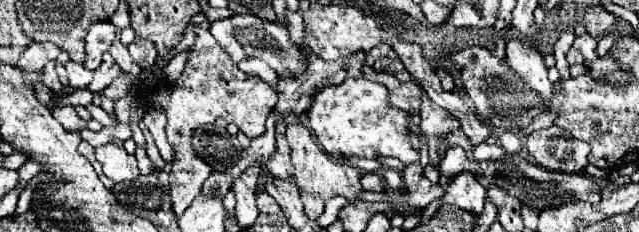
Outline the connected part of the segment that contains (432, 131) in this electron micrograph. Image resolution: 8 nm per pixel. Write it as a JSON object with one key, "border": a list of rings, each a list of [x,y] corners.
{"border":[[[422,98],[422,108],[420,108],[420,128],[424,136],[428,138],[428,150],[430,150],[430,162],[440,164],[438,156],[438,136],[444,132],[450,132],[460,126],[460,122],[444,108],[436,106],[430,98]]]}

